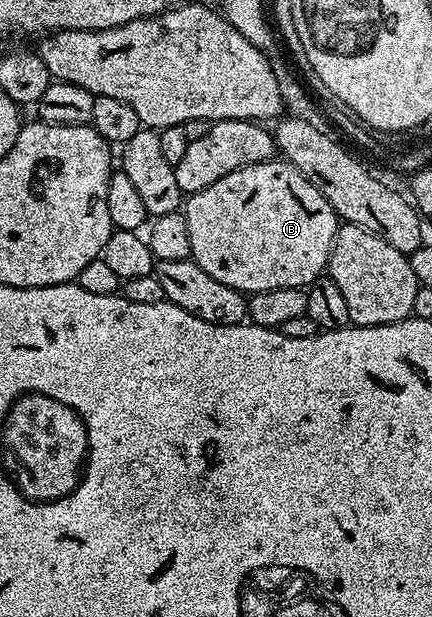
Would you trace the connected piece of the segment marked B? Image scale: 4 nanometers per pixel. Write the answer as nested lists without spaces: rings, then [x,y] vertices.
[[[287,161],[276,162],[251,163],[245,167],[239,167],[237,171],[226,173],[226,177],[214,181],[214,185],[187,196],[182,207],[186,229],[190,229],[190,249],[192,250],[190,258],[192,262],[202,269],[206,269],[206,273],[210,273],[210,277],[214,277],[214,281],[222,281],[222,285],[235,291],[255,293],[257,291],[273,291],[274,289],[290,289],[291,287],[307,289],[315,279],[321,278],[325,274],[328,265],[328,258],[332,252],[338,226],[338,216],[335,209],[330,205],[330,201],[326,201],[326,197],[322,197],[322,193],[318,193],[318,189],[314,189],[314,185],[310,185],[307,177],[291,163]]]

